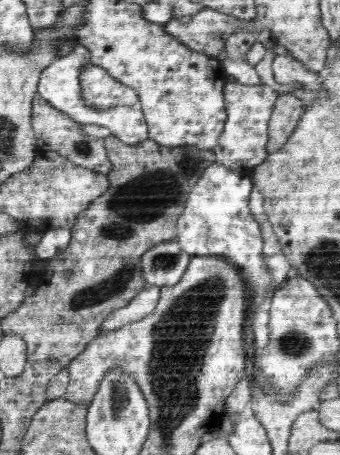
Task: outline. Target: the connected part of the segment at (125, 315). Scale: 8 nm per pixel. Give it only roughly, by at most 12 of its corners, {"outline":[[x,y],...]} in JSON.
{"outline":[[146,287],[114,311],[97,335],[144,319],[155,310],[161,288]]}

